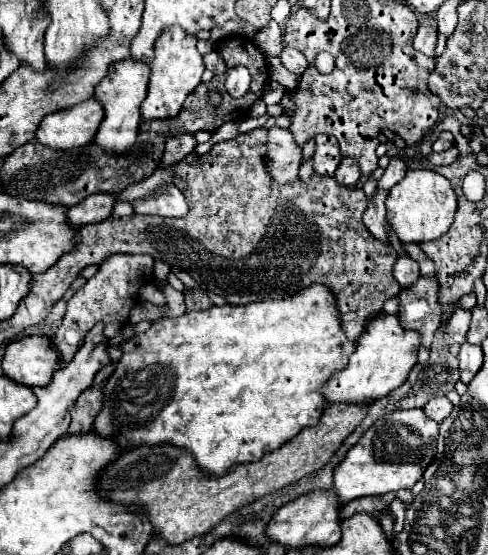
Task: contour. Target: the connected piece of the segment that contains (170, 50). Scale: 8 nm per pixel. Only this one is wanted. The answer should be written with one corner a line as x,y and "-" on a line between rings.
178,25
162,29
160,37
154,43
154,59
146,59
152,73
148,83
148,95
140,107
142,119
176,117
184,99
194,91
194,87
198,87
198,83
202,81
200,77
204,73
204,63
202,55
196,49
196,41
196,35
180,29

